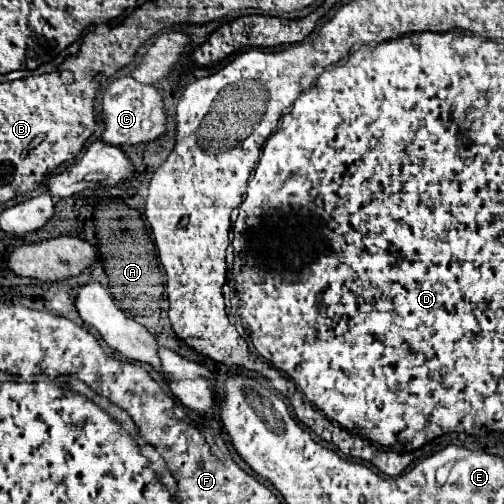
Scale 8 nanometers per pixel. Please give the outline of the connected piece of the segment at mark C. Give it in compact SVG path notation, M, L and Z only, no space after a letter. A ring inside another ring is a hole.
M130 76L112 80L104 94L102 106L106 120L106 132L102 134L102 142L106 144L142 144L152 142L166 132L166 108L162 102L162 94L154 86L140 84Z

